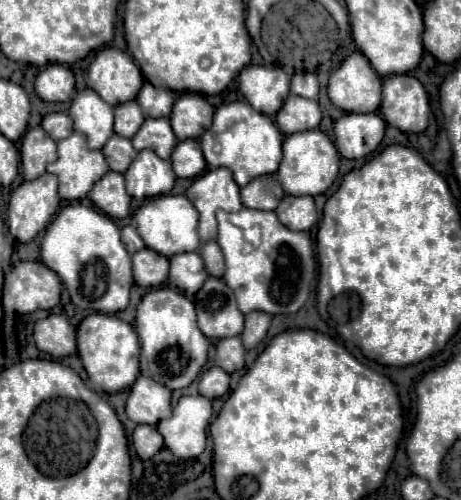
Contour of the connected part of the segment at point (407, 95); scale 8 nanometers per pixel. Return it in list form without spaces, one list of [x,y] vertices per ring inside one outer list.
[[[411,75],[385,77],[381,113],[389,125],[403,133],[423,133],[429,117],[429,99],[423,85]]]

